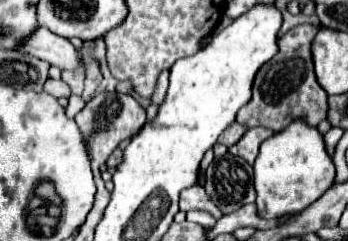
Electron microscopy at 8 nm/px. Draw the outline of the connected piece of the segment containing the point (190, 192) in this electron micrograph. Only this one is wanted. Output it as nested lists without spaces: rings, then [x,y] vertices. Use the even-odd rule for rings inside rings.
[[[194,186],[194,188],[188,188],[188,190],[182,192],[180,210],[184,210],[184,212],[188,212],[188,210],[206,210],[216,220],[222,216],[222,212],[216,208],[216,204],[210,200],[210,196],[200,186]]]

